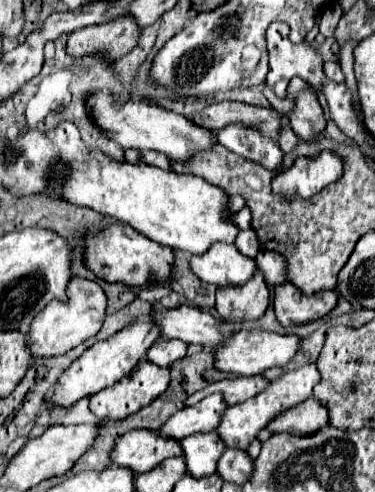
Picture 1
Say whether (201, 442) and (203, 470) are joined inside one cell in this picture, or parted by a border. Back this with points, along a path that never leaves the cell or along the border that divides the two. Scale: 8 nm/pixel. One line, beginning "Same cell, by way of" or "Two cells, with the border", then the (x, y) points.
Same cell, by way of (209, 454)

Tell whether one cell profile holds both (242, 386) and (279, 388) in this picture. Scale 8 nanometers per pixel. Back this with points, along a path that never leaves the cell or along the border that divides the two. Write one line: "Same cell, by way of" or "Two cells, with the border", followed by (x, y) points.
Two cells, with the border (227, 406), (243, 403), (244, 401), (246, 401), (246, 399), (251, 399), (254, 395), (259, 395), (269, 385), (269, 382)

